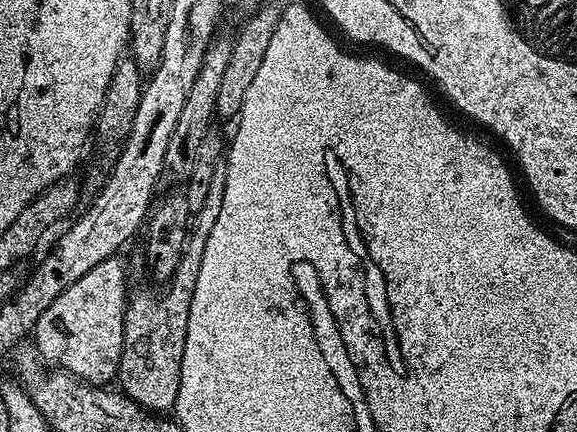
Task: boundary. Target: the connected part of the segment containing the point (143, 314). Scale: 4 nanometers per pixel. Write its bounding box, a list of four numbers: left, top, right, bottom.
[117,162,226,414]

